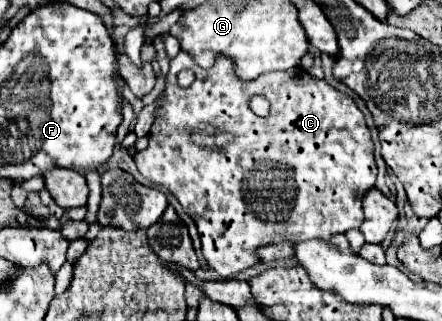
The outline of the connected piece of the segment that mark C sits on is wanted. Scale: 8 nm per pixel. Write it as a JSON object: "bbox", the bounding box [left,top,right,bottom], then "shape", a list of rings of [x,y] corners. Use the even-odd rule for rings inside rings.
{"bbox":[135,51,377,279],"shape":[[[183,51],[175,59],[171,59],[171,67],[167,71],[167,85],[165,85],[165,103],[161,105],[161,109],[155,111],[155,121],[153,121],[151,133],[149,133],[149,147],[135,155],[135,165],[147,181],[163,185],[169,193],[173,193],[177,197],[177,201],[183,205],[183,211],[197,225],[197,231],[201,237],[201,251],[203,251],[203,257],[207,259],[207,265],[213,271],[217,271],[223,279],[229,279],[231,275],[259,263],[259,255],[257,255],[259,247],[279,243],[285,239],[289,239],[293,243],[307,241],[307,239],[329,239],[331,235],[345,233],[353,227],[361,227],[363,197],[375,185],[375,177],[377,177],[377,165],[373,159],[373,141],[371,141],[371,133],[369,133],[363,113],[359,111],[359,107],[353,103],[353,99],[349,95],[333,89],[325,79],[313,79],[311,75],[307,75],[301,69],[287,69],[287,71],[272,71],[260,75],[255,81],[241,81],[233,71],[231,59],[221,55],[221,57],[217,57],[213,67],[201,69],[193,61],[193,57]],[[181,69],[195,71],[195,81],[187,89],[177,85],[177,73]],[[253,95],[263,95],[271,101],[271,111],[267,117],[257,117],[255,113],[251,113],[249,99]]]}

